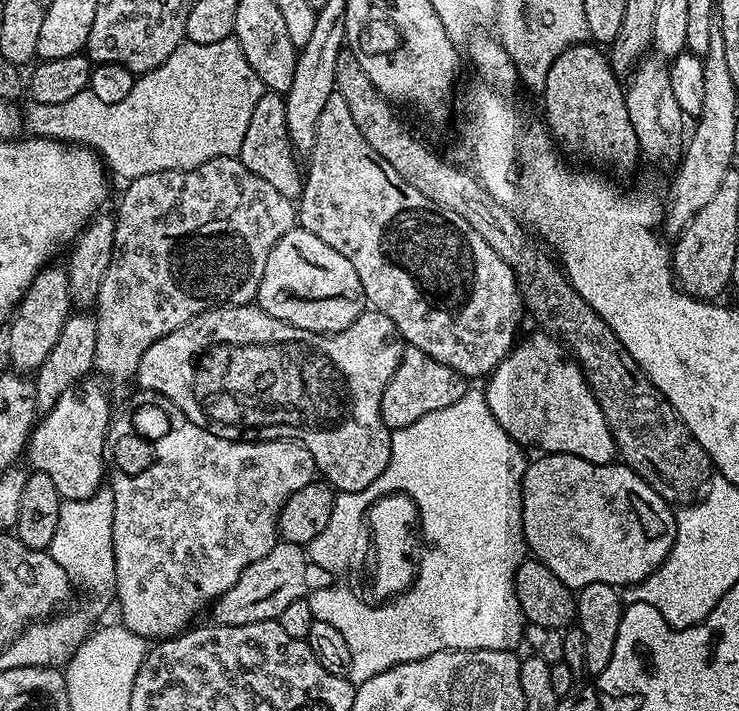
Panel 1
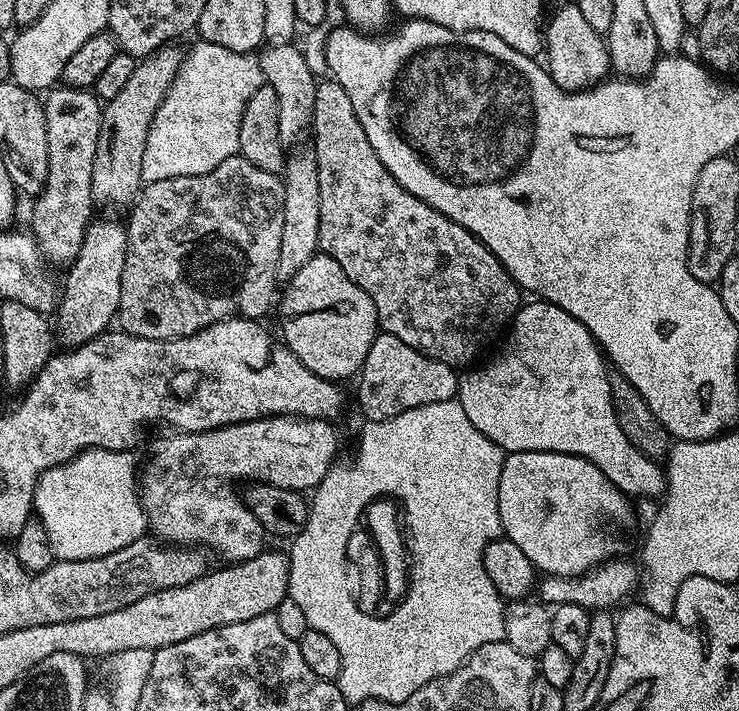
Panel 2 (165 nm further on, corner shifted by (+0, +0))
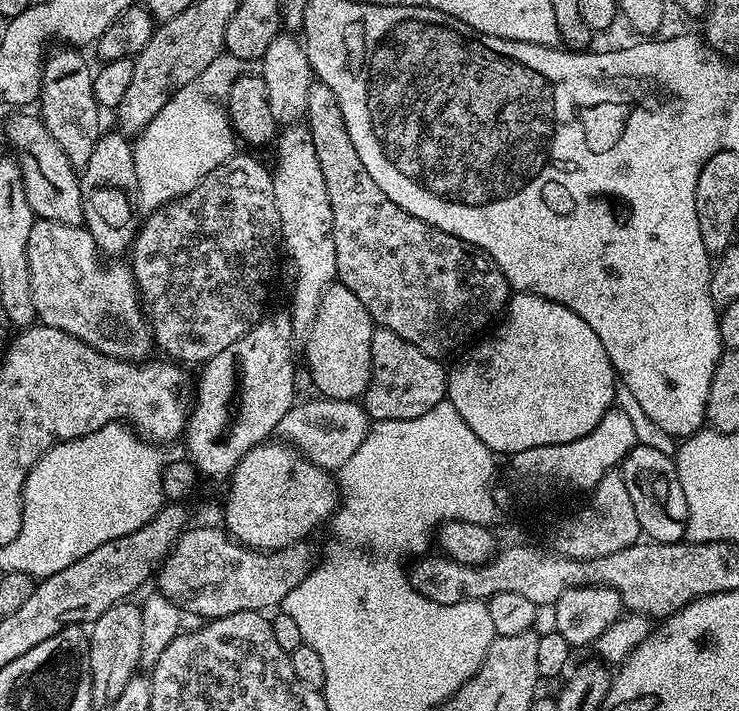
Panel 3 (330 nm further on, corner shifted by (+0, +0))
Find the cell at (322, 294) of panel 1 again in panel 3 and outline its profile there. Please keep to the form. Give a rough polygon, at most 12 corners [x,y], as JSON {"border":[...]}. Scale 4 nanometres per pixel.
{"border":[[334,282],[303,341],[326,400],[359,401],[371,314]]}

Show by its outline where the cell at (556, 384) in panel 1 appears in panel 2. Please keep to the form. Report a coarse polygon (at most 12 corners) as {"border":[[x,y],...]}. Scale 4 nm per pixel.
{"border":[[521,303],[493,360],[459,377],[505,453],[561,452],[629,498],[665,469],[622,430],[596,338]]}

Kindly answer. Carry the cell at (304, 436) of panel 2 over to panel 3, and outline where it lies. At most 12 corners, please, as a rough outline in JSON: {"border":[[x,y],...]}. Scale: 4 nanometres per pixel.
{"border":[[315,399],[278,422],[281,441],[338,470],[370,427],[363,403]]}

